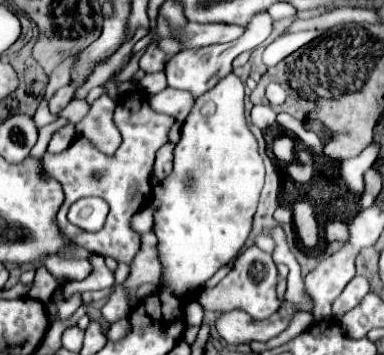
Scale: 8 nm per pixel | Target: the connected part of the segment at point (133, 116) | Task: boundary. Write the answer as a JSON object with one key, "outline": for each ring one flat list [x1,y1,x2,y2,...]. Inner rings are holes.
{"outline":[[131,92,123,96,115,108,115,124,123,136,123,142,117,148,115,156,105,156,103,152,97,152,97,148,89,146,85,138,77,138,67,150,59,154,47,152,43,156,45,172,55,180,59,180,65,192,65,202,57,212,57,220,61,230,65,230,67,238,71,238,75,244,89,250,91,254,111,256,117,262,131,264,133,256,139,250,139,234,129,228,129,222,133,214,141,210,141,206,149,204,149,196,151,196,149,172,153,168,155,152,167,142,167,132,173,126,173,122,175,120,171,116,153,112,141,92],[95,172,99,172,99,176],[85,196,101,196,111,208,107,222,99,232,85,232,67,220,67,210,73,204,73,200]]}

